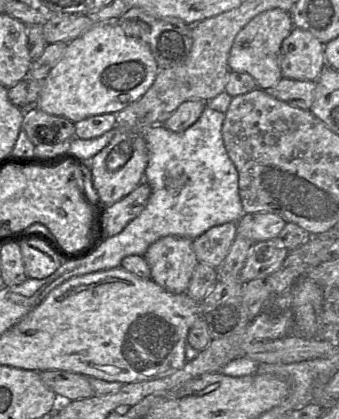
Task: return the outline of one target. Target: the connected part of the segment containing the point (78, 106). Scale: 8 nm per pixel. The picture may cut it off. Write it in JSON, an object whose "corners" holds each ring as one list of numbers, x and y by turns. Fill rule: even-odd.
{"corners":[[116,22,96,24,67,44,62,57,43,81,38,109,53,116,64,117,72,123,97,115,118,114,148,91,159,71,160,68,144,41,125,34]]}

